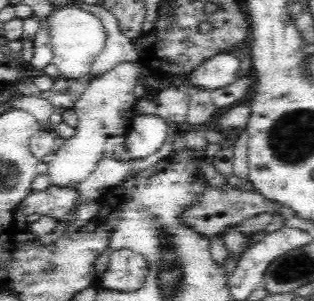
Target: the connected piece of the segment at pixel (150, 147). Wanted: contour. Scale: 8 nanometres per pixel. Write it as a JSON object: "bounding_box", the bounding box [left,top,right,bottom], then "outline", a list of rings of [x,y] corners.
{"bounding_box":[127,112,173,160],"outline":[[[135,112],[127,130],[127,148],[133,158],[145,160],[151,154],[159,152],[161,144],[169,136],[169,128],[173,124],[167,122],[161,114],[139,114]]]}

